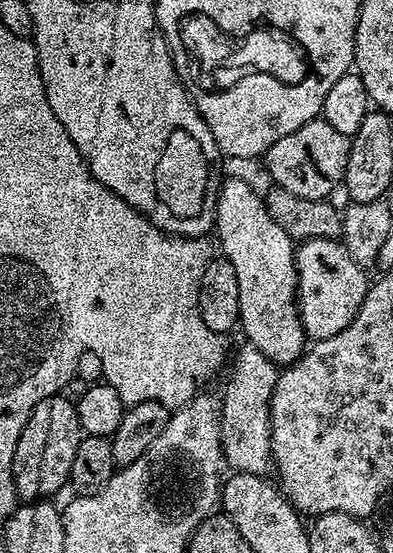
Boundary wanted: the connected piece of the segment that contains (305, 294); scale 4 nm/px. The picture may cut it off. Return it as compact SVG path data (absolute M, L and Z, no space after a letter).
M315 238L309 242L299 243L296 252L296 293L298 295L298 313L300 315L300 323L304 329L304 333L309 339L321 342L330 336L338 336L338 332L342 332L342 328L346 328L348 325L350 325L351 322L353 322L354 319L356 319L358 312L362 308L362 304L366 300L366 296L368 295L368 288L370 285L370 278L367 278L367 276L364 274L367 274L365 267L358 265L358 263L352 259L350 252L346 249L346 247L335 239Z

